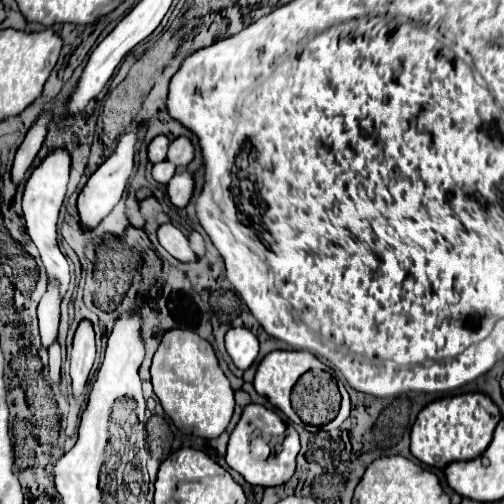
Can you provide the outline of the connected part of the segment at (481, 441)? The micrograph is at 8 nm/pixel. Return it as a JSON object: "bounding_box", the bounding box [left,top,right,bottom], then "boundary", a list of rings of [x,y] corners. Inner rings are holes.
{"bounding_box":[412,392,500,468],"boundary":[[[466,392],[458,396],[444,396],[430,402],[418,414],[412,426],[412,454],[434,468],[444,468],[454,460],[472,460],[480,456],[490,440],[496,424],[500,422],[500,410],[494,400],[482,392]]]}

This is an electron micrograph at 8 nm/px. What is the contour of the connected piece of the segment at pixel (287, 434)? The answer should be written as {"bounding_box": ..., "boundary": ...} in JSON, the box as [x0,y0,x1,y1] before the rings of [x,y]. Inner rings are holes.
{"bounding_box":[226,404,300,486],"boundary":[[[248,404],[242,412],[240,422],[230,434],[226,462],[230,468],[240,472],[244,480],[252,486],[280,486],[286,484],[296,470],[296,456],[300,450],[298,432],[292,426],[286,426],[284,420],[266,406]]]}

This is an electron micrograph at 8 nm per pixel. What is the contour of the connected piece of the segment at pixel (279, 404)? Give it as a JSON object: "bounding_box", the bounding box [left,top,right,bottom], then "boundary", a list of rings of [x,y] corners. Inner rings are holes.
{"bounding_box":[254,350,326,424],"boundary":[[[274,350],[258,366],[254,388],[258,394],[266,396],[280,412],[294,424],[302,424],[299,416],[290,406],[290,392],[296,380],[314,368],[326,370],[326,364],[320,362],[314,354],[302,350]]]}

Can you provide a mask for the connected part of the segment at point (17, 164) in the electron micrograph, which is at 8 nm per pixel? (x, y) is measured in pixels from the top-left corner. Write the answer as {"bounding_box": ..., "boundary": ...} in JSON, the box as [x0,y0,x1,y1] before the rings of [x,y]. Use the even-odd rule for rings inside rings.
{"bounding_box":[10,112,52,186],"boundary":[[[50,112],[44,114],[44,116],[40,116],[40,118],[34,122],[34,126],[28,130],[24,142],[20,144],[20,148],[18,148],[16,156],[14,156],[12,172],[10,172],[14,186],[20,186],[20,184],[24,182],[24,174],[26,174],[26,170],[30,168],[32,160],[36,158],[36,154],[38,154],[42,142],[44,142],[46,126],[48,126],[50,122],[52,122],[52,114],[50,114]]]}

